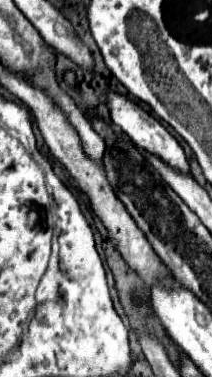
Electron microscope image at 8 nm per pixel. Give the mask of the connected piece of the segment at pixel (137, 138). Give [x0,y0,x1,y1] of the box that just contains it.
[106,93,190,175]

